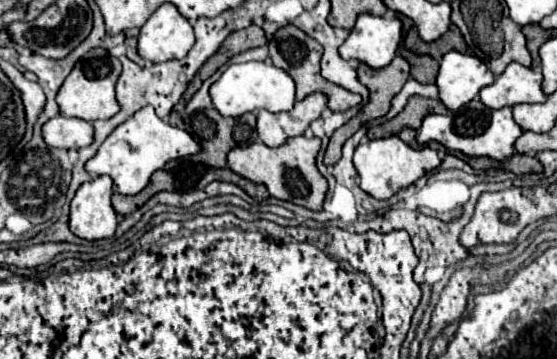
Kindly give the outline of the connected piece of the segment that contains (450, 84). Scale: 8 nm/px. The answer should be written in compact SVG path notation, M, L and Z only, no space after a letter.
M451 50L441 58L441 68L437 76L439 100L449 110L459 110L493 80L495 76L483 60Z

